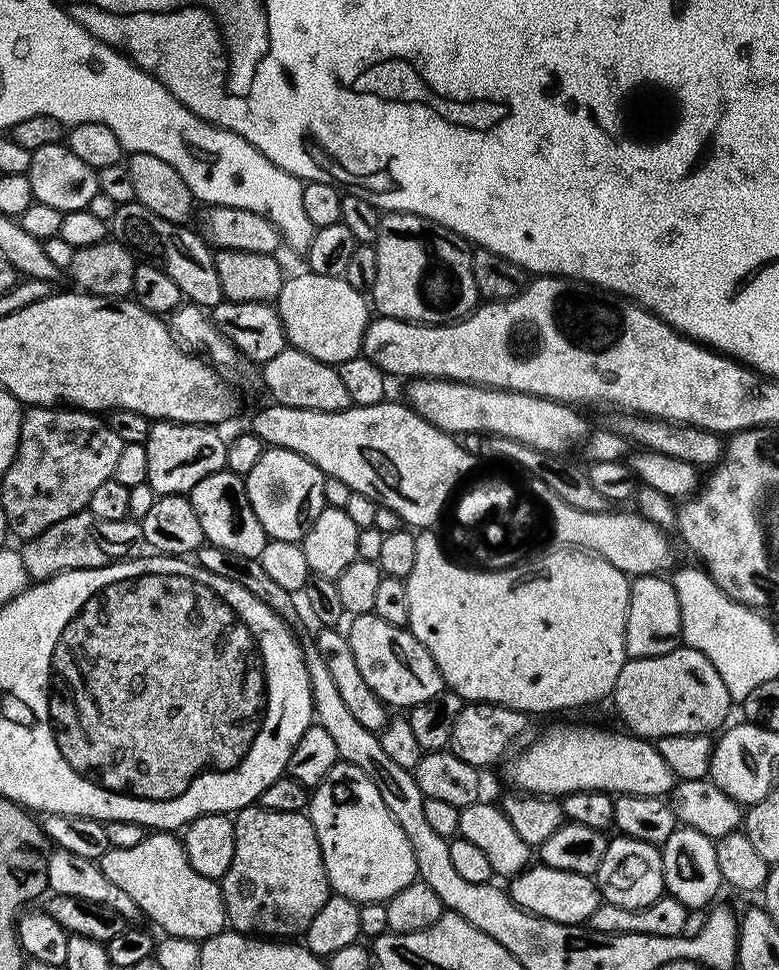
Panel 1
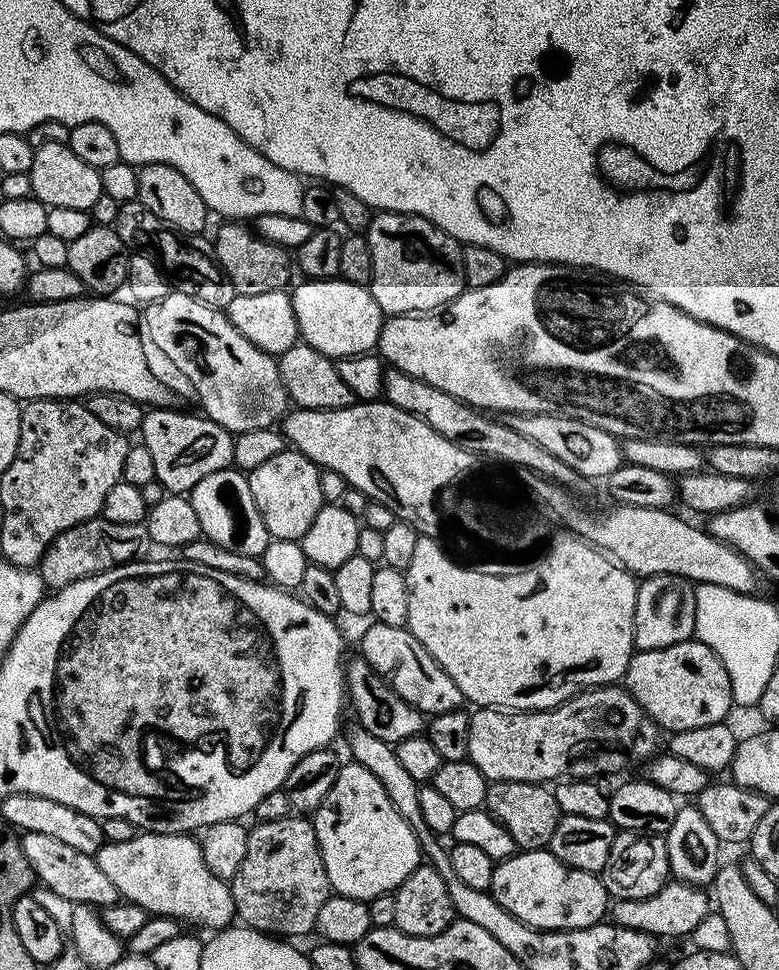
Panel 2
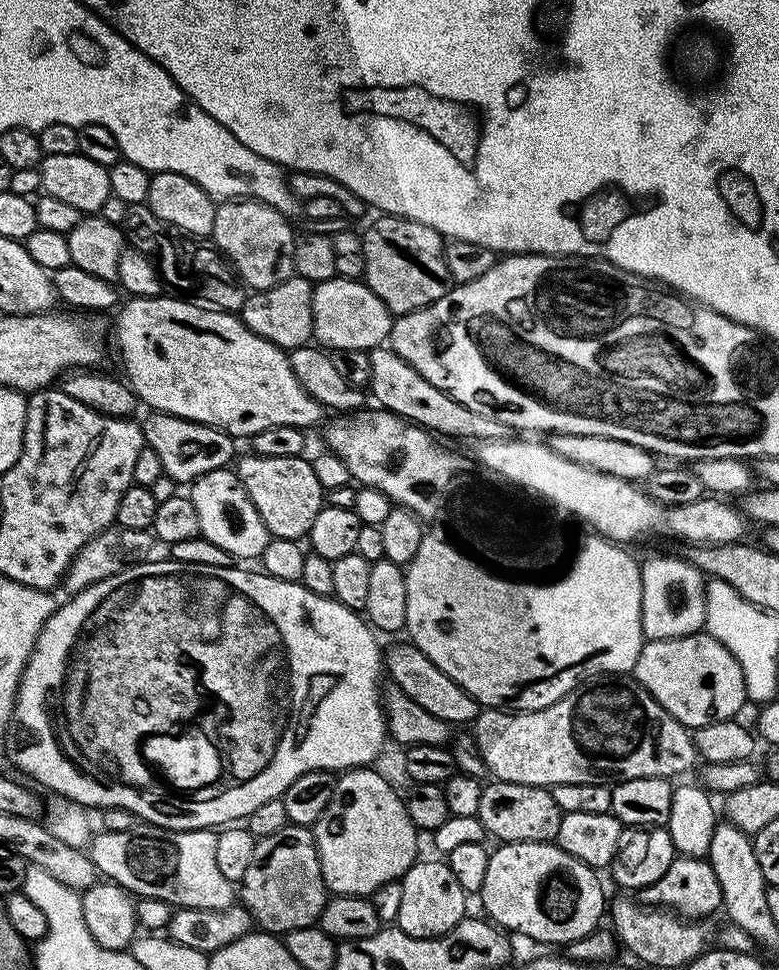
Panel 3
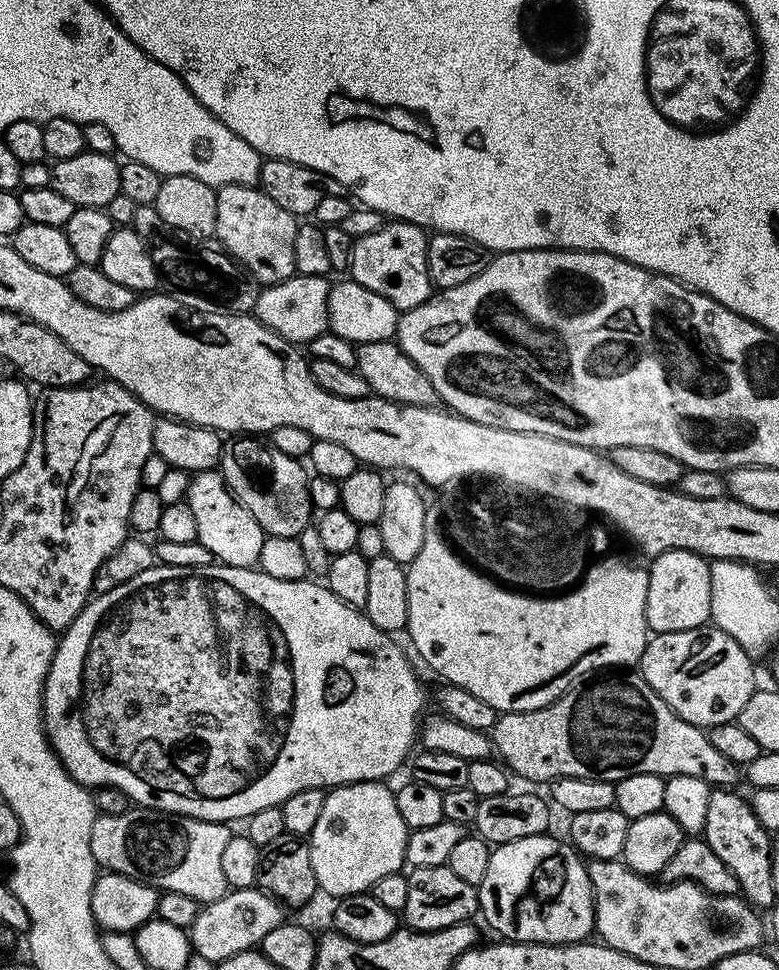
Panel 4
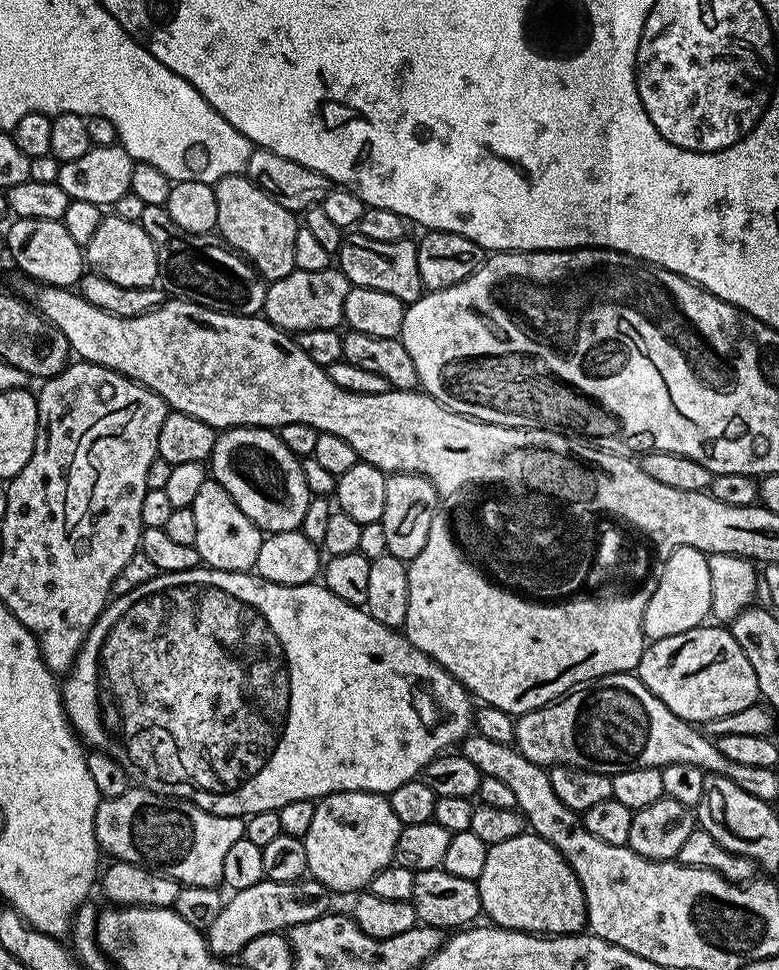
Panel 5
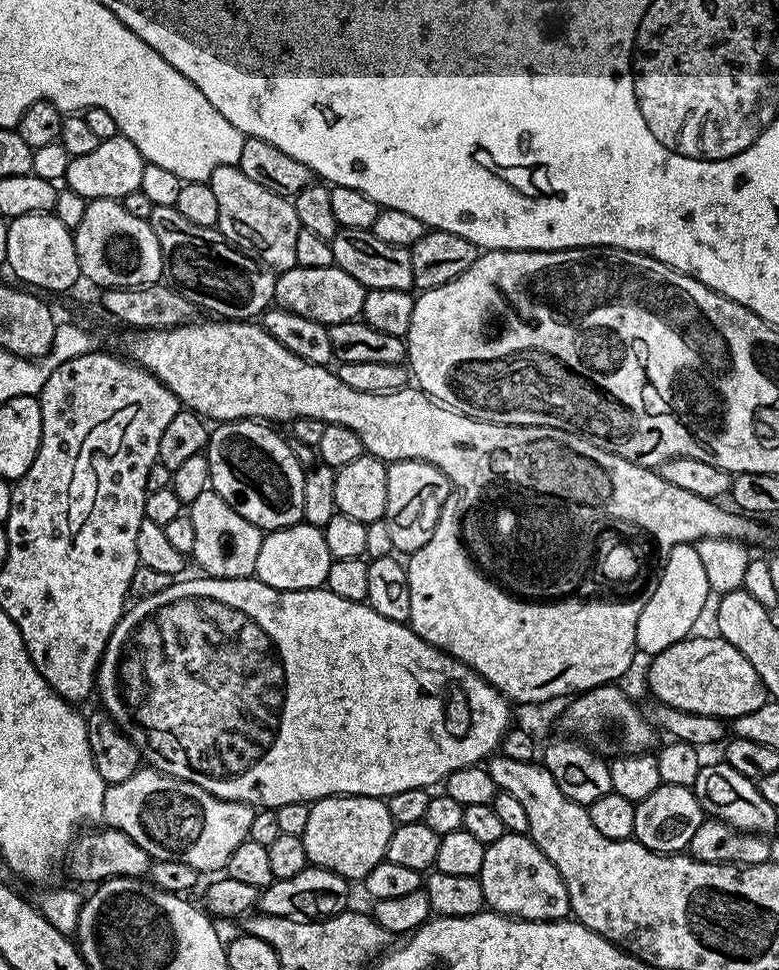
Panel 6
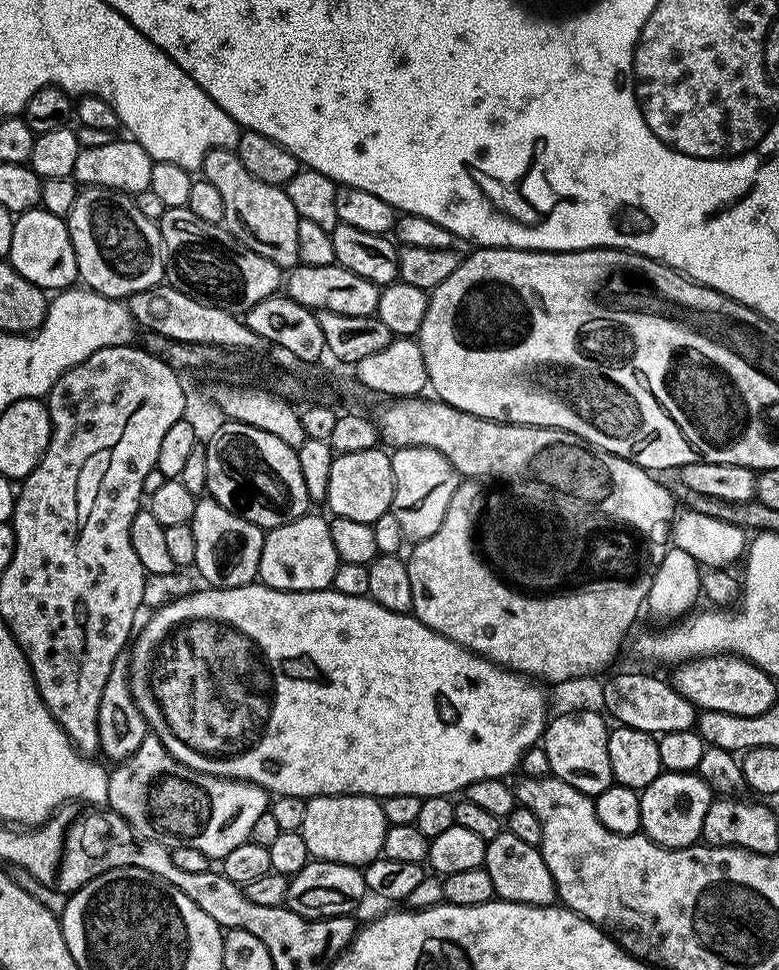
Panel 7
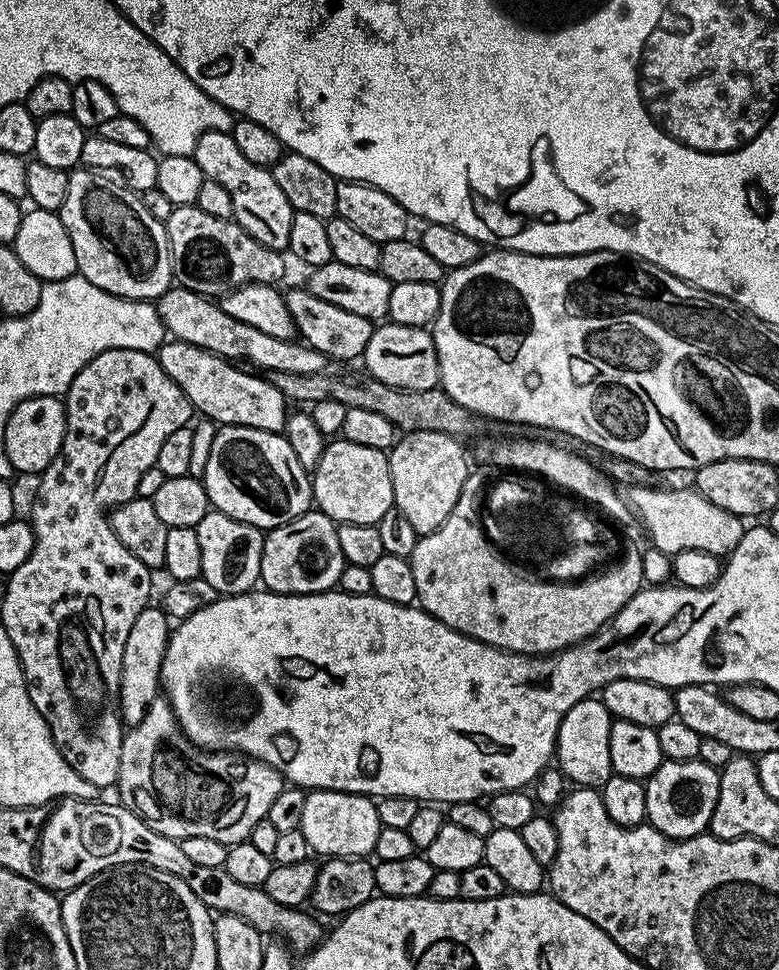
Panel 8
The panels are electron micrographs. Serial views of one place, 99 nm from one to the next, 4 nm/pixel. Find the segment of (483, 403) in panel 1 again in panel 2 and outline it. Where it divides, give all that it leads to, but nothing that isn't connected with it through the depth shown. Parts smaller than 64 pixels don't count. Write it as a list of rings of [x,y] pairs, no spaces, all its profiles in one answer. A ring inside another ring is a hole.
[[[512,414],[506,422],[518,434],[530,438],[530,442],[538,442],[546,454],[554,454],[554,458],[566,462],[578,474],[588,477],[589,481],[607,481],[614,470],[618,470],[622,463],[622,444],[617,437],[610,435],[606,430],[598,430],[598,426],[590,426],[581,420],[566,418],[565,416],[521,416]]]

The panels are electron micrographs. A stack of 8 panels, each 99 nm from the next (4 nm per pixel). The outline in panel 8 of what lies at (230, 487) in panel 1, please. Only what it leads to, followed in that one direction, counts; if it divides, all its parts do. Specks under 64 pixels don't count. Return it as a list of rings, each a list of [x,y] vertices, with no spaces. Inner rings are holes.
[[[209,510],[206,518],[198,522],[198,547],[202,550],[202,570],[206,582],[214,586],[220,596],[241,596],[244,592],[253,591],[260,580],[262,566],[262,550],[265,533],[246,522],[238,522],[238,518],[230,518],[226,514]]]

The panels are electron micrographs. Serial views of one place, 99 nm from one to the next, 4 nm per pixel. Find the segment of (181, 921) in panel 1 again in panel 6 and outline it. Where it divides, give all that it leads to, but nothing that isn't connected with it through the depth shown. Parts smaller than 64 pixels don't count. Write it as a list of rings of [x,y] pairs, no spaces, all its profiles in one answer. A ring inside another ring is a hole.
[[[142,766],[134,774],[130,774],[130,778],[126,778],[126,782],[118,782],[117,784],[109,784],[104,789],[104,801],[102,802],[102,810],[104,811],[103,823],[107,827],[118,830],[122,834],[126,834],[126,838],[130,838],[130,842],[136,842],[138,846],[142,846],[142,850],[146,850],[146,854],[153,860],[173,860],[174,862],[182,862],[186,866],[190,866],[198,874],[204,872],[216,872],[227,869],[230,862],[230,854],[234,854],[234,850],[238,850],[238,846],[242,846],[242,842],[248,839],[248,831],[250,830],[250,822],[254,822],[254,808],[251,804],[243,804],[242,802],[234,802],[233,800],[223,800],[214,794],[210,794],[206,790],[202,790],[202,786],[194,786],[194,782],[186,782],[182,778],[174,778],[170,774],[162,774],[156,768]]]

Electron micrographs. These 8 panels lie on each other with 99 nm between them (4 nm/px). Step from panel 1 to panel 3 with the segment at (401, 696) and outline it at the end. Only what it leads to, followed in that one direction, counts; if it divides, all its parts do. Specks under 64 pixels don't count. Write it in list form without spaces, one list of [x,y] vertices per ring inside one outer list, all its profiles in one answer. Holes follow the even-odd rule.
[[[403,643],[394,645],[386,652],[386,672],[387,675],[388,672],[392,675],[389,676],[391,683],[397,684],[406,694],[410,694],[410,698],[414,698],[414,702],[418,702],[422,710],[430,710],[434,718],[442,718],[449,726],[471,725],[476,715],[482,711],[481,705],[476,703],[473,696],[466,694],[462,686],[442,674],[442,670],[438,670],[438,666],[434,666],[434,662],[430,662],[430,658],[426,658],[426,654],[422,654],[422,650],[418,650],[415,644]]]

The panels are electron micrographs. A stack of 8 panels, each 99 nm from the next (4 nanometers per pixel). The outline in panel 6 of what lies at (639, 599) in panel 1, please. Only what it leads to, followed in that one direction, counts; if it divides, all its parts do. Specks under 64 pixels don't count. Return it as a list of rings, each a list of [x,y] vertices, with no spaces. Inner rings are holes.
[[[679,544],[667,549],[665,556],[668,557],[665,560],[663,557],[658,586],[654,586],[650,602],[646,602],[646,606],[642,606],[642,614],[638,614],[636,647],[648,658],[693,635],[695,628],[692,627],[699,622],[710,597],[706,569],[702,567],[702,558],[698,558],[695,546]]]

